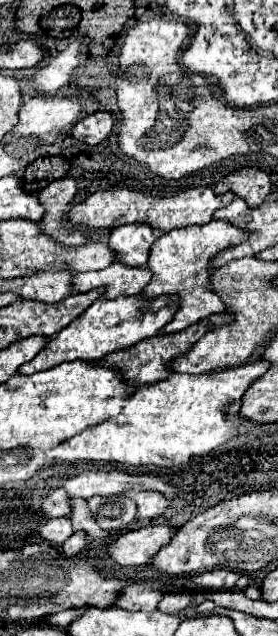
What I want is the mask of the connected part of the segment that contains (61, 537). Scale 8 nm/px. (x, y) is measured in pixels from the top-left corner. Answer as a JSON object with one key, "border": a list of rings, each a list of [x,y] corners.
{"border":[[[67,517],[61,519],[47,519],[41,527],[41,537],[51,545],[61,545],[73,533],[71,523]]]}

